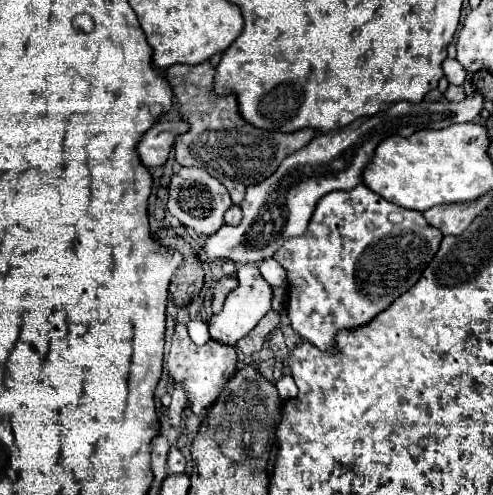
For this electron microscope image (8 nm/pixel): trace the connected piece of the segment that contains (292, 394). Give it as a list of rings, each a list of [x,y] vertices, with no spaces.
[[[290,374],[282,376],[282,378],[276,382],[276,388],[278,388],[278,394],[280,394],[282,398],[296,398],[296,394],[298,394],[298,388],[296,388],[294,378],[292,378]]]

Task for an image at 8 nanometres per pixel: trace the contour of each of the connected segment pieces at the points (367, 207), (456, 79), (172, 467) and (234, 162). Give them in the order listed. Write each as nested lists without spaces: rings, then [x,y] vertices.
[[[364,184],[352,190],[338,190],[326,194],[300,238],[290,238],[274,254],[288,272],[288,304],[286,314],[292,330],[314,344],[322,352],[334,352],[340,330],[356,330],[384,312],[396,298],[408,292],[422,276],[442,242],[442,232],[426,224],[422,212],[400,208],[382,196],[370,192]]]
[[[446,58],[446,60],[442,62],[442,68],[444,68],[444,76],[448,78],[450,84],[456,84],[456,86],[462,86],[462,84],[464,84],[466,72],[464,72],[464,68],[458,64],[458,60]]]
[[[170,448],[170,452],[168,452],[168,472],[170,474],[182,474],[184,466],[186,466],[186,460],[180,454],[180,450],[178,448]]]
[[[208,60],[196,66],[174,64],[166,70],[166,78],[176,92],[176,102],[180,104],[180,114],[190,122],[190,132],[174,146],[174,158],[180,166],[204,168],[228,188],[232,202],[240,204],[248,186],[272,176],[284,158],[310,144],[310,140],[320,132],[314,128],[302,128],[286,134],[248,124],[240,114],[236,94],[230,92],[218,96],[214,92],[214,74],[216,68]]]

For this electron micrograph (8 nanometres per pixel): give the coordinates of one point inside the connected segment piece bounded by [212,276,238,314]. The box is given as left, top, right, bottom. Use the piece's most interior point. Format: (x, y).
(224, 286)

